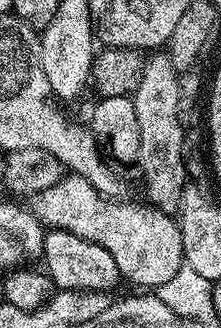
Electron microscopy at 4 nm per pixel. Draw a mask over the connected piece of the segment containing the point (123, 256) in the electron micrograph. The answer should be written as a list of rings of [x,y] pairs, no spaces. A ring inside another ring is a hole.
[[[67,174],[51,190],[32,201],[31,211],[46,229],[70,232],[107,250],[107,254],[115,258],[115,266],[119,266],[122,277],[138,284],[141,287],[138,289],[154,290],[163,286],[163,282],[179,274],[183,267],[185,255],[180,223],[170,213],[149,206],[136,208],[133,204],[117,203],[121,202],[94,190],[87,178]]]

